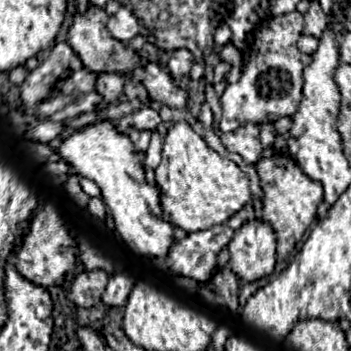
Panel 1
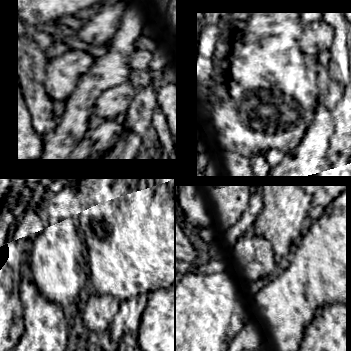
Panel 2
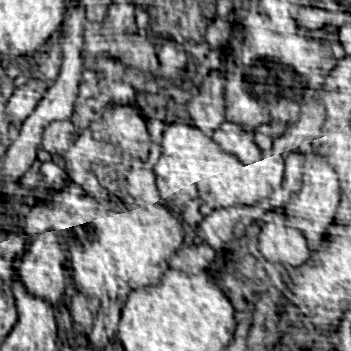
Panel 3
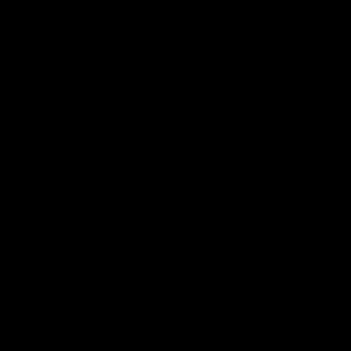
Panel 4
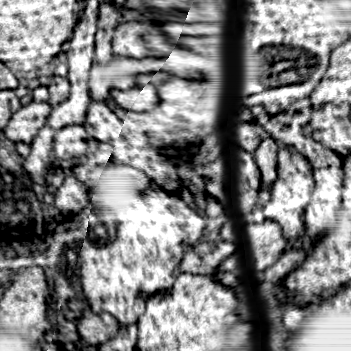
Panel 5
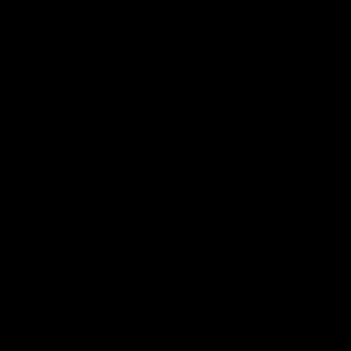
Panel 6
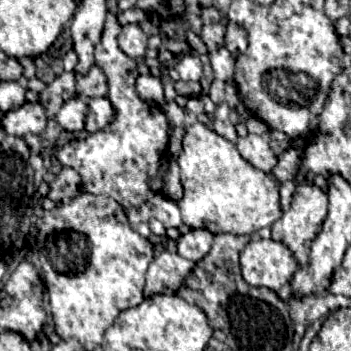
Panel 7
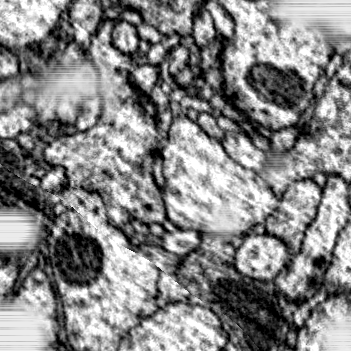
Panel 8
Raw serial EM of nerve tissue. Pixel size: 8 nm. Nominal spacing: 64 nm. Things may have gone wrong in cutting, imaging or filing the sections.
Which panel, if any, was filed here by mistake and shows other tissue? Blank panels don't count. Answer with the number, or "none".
none

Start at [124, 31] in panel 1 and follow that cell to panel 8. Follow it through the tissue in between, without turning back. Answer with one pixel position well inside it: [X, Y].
[125, 35]

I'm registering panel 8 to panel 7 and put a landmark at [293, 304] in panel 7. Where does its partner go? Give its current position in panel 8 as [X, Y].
[283, 291]

